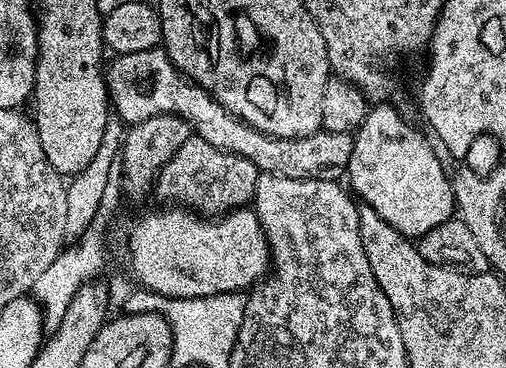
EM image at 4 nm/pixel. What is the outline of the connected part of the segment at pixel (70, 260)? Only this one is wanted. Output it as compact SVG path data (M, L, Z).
M112 185L106 186L102 202L99 204L90 226L86 228L81 238L70 241L62 249L61 255L53 261L51 268L47 268L47 272L43 272L43 276L39 276L37 283L31 287L35 301L41 308L46 327L56 328L61 323L63 312L67 312L67 304L75 296L75 292L90 281L89 274L100 272L101 265L105 262L105 229L108 228L109 221L112 220L113 213L117 210L116 197L118 198L118 195L115 193L114 187Z

